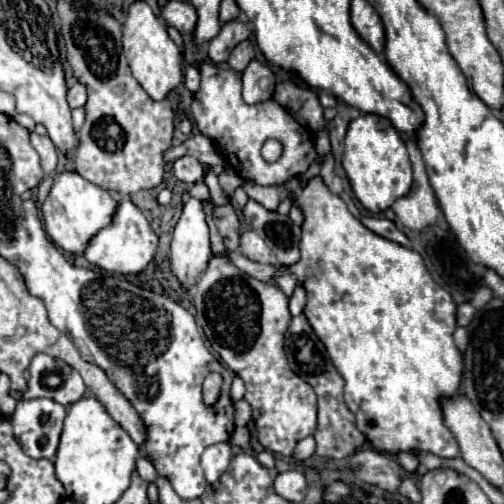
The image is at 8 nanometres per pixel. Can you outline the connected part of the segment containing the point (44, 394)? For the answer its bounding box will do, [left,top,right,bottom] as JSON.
[24,354,86,406]

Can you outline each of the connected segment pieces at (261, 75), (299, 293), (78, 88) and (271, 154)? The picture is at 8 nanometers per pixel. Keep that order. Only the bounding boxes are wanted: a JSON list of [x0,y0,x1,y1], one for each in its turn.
[[242,60,274,104],[290,284,306,316],[68,84,86,108],[262,140,282,162]]

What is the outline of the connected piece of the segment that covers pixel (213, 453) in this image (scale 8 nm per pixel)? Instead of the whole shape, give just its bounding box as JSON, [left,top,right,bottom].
[202,442,232,484]

